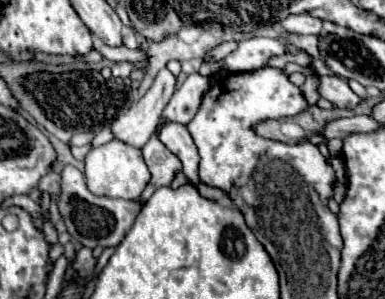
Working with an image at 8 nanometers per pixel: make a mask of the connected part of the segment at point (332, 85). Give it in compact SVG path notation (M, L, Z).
M318 75L318 93L340 109L354 109L360 103L360 97L348 87L348 81L336 75Z

